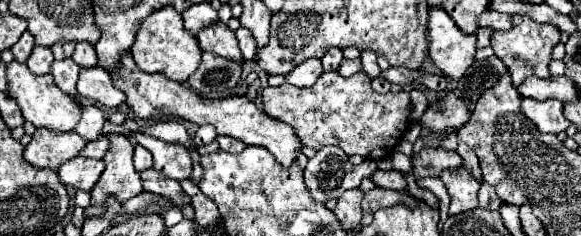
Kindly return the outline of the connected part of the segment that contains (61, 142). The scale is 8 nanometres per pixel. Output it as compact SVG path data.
M37 129L31 143L25 147L25 159L33 167L49 167L57 171L61 163L77 157L87 141L75 131L53 133L51 129Z

